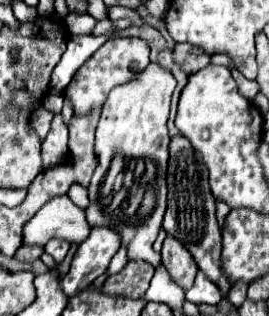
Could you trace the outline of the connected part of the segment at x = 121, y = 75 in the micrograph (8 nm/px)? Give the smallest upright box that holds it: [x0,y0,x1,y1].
[65,37,149,117]

